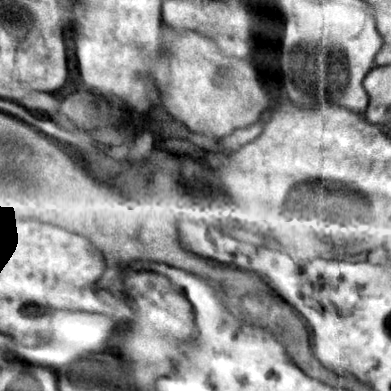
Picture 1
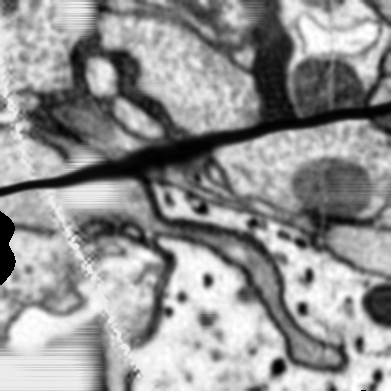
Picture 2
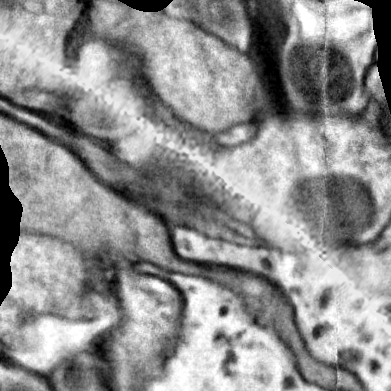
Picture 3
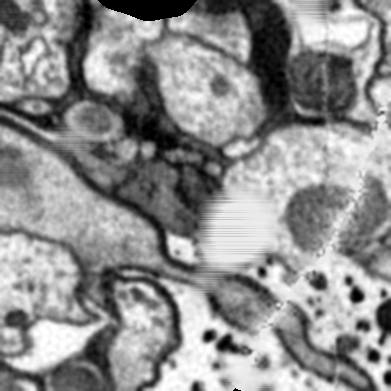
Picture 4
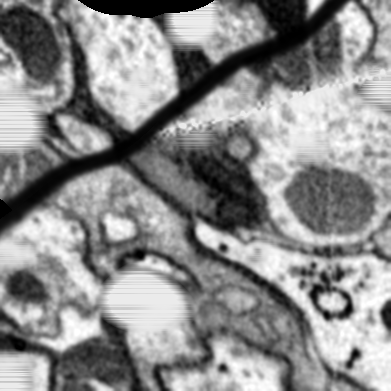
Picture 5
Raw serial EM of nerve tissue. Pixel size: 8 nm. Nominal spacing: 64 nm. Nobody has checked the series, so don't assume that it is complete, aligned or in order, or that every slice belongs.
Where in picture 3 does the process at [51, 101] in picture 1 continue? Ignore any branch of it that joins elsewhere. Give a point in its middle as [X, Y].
[35, 100]

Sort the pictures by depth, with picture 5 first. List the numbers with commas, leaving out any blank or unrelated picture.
5, 1, 4, 3, 2

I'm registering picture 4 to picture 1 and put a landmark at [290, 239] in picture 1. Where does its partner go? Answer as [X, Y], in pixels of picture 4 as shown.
[278, 250]

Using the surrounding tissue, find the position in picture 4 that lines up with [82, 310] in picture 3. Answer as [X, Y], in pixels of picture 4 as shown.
[71, 314]

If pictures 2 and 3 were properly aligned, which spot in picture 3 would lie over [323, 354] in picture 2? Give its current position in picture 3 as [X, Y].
[335, 375]

